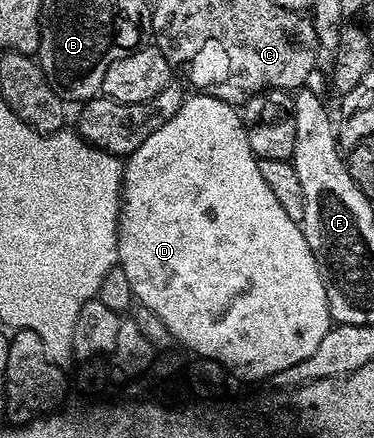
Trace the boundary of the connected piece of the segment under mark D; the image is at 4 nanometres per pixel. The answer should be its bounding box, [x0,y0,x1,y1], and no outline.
[115,92,331,382]

